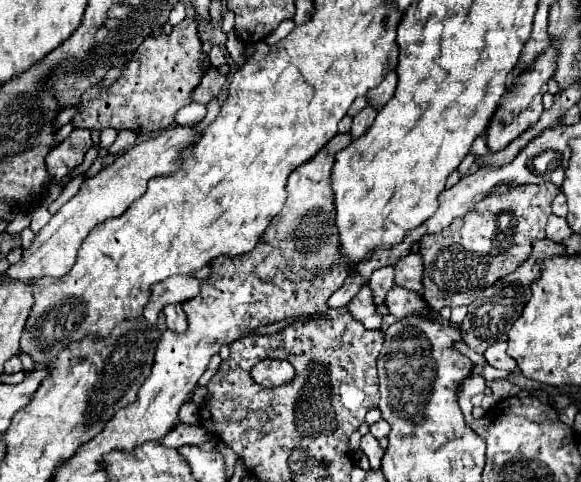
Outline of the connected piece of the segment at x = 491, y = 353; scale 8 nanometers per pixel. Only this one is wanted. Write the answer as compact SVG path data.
M500 342L500 344L492 344L484 358L488 360L488 364L492 364L494 368L500 368L500 370L508 370L508 372L516 372L518 366L516 366L516 360L508 356L506 352L506 342Z

